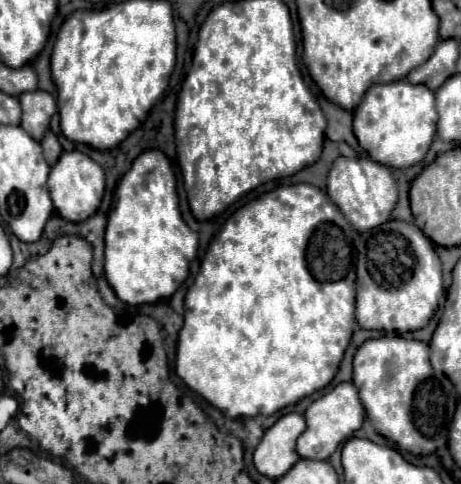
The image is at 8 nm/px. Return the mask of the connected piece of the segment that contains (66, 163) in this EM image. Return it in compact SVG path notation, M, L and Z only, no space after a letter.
M63 152L57 164L51 168L47 188L57 212L69 222L83 222L93 216L101 204L105 192L105 174L103 168L83 152Z

